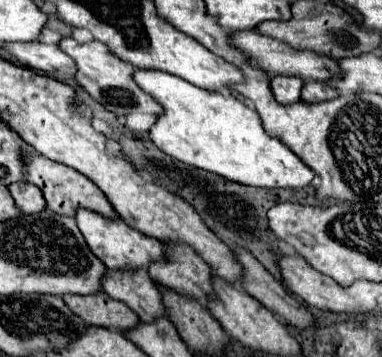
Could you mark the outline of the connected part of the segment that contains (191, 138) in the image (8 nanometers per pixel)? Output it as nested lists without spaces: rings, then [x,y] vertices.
[[[135,70],[133,80],[163,108],[149,130],[149,140],[161,152],[227,180],[259,188],[303,188],[313,182],[315,174],[283,142],[265,132],[259,114],[243,100],[201,90],[159,70]]]

